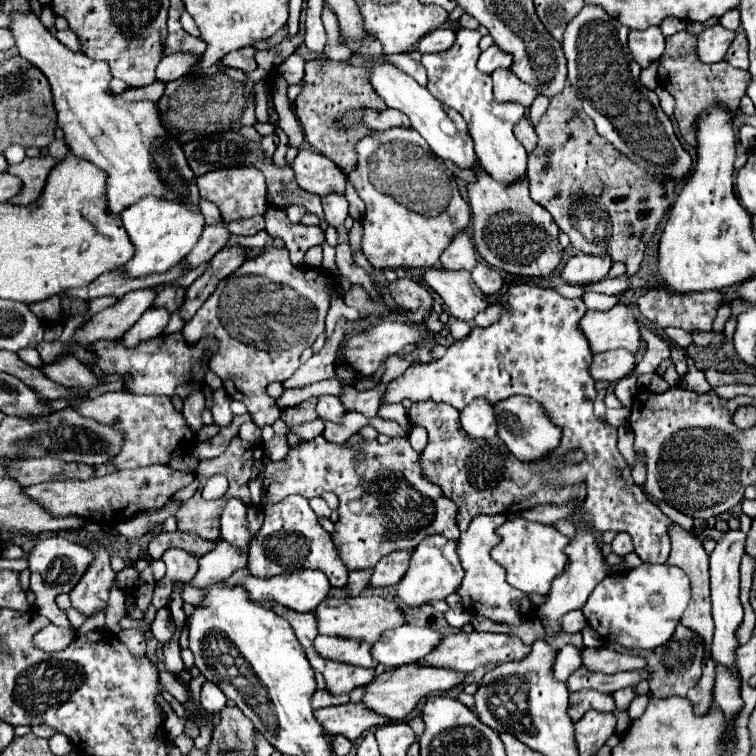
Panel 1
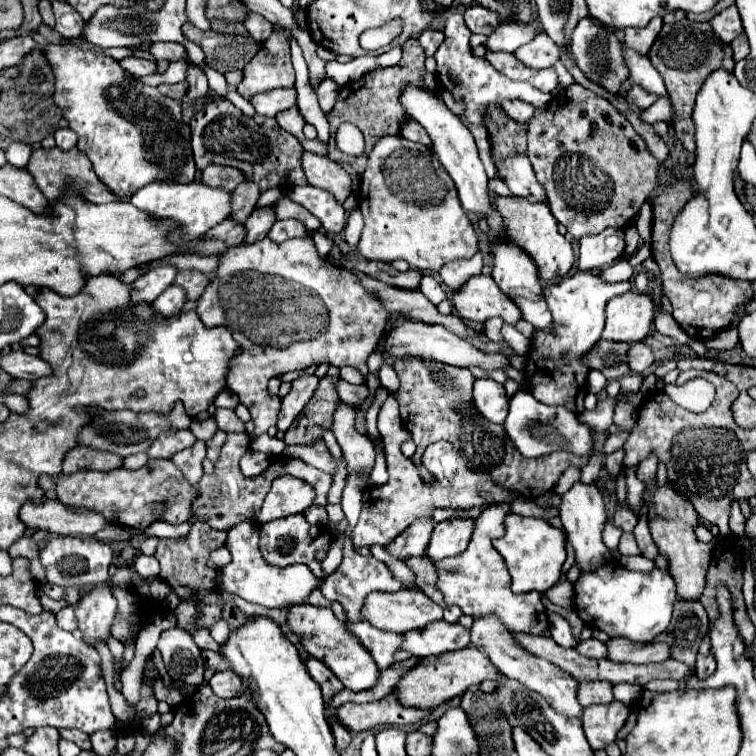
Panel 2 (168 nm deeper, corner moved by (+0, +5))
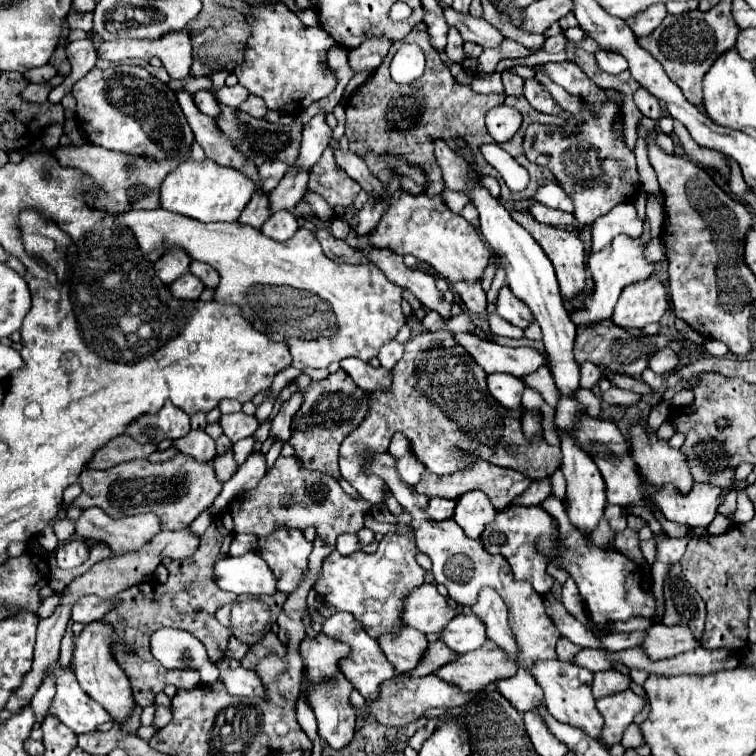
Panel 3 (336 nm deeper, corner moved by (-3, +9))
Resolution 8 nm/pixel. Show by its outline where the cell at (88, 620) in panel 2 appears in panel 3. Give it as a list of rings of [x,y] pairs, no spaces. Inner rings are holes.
[[[100,621],[90,623],[84,627],[80,635],[76,635],[70,665],[76,673],[80,687],[112,715],[112,721],[116,721],[122,727],[126,719],[132,717],[134,713],[134,699],[132,699],[132,687],[130,687],[128,675],[118,667],[118,663],[112,659],[112,653],[108,651],[108,625],[106,623],[100,623]]]

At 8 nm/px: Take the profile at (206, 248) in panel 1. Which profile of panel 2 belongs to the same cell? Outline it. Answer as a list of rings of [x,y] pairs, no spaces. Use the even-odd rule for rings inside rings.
[[[253,181],[239,183],[239,187],[235,187],[235,191],[231,193],[231,213],[229,213],[229,219],[233,219],[235,223],[245,223],[245,219],[255,209],[255,203],[257,203],[259,195],[261,195],[259,187]]]

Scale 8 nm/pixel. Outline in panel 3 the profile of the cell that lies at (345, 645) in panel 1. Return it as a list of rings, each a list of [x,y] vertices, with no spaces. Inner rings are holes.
[[[406,627],[398,635],[384,635],[378,639],[384,655],[396,671],[406,673],[418,667],[420,659],[424,657],[424,651],[428,649],[428,639],[422,631]]]

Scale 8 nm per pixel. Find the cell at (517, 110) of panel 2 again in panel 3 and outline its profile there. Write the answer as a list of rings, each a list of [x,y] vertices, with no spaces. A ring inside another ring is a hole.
[[[504,71],[502,81],[504,81],[504,87],[506,87],[506,95],[522,95],[524,79],[520,75],[516,75],[512,71]]]

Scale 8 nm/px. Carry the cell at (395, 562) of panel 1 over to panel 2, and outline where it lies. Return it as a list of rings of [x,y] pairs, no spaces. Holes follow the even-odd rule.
[[[421,519],[413,523],[413,527],[407,527],[397,539],[393,539],[389,545],[385,545],[387,553],[391,553],[397,559],[409,559],[419,557],[425,553],[425,543],[429,543],[429,531],[433,531],[433,519]]]

